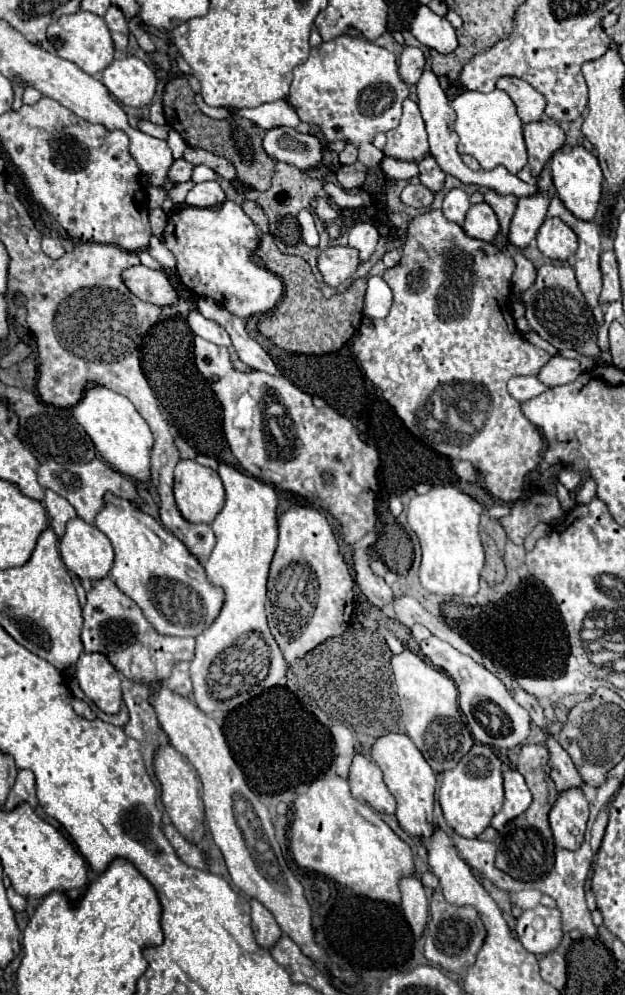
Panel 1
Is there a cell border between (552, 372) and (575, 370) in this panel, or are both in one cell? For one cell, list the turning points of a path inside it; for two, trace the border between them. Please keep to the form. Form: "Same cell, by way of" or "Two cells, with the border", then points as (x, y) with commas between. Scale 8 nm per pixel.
Same cell, by way of (564, 372)

